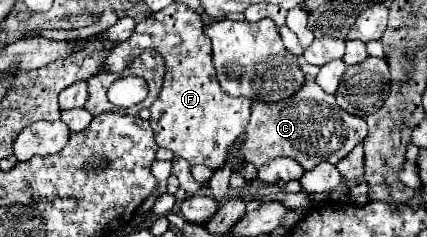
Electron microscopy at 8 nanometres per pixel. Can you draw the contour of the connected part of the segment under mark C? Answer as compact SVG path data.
M307 81L303 89L281 103L267 105L255 101L245 133L247 139L243 141L241 155L255 167L277 157L291 157L301 163L303 169L311 169L321 161L337 165L343 157L347 157L355 145L365 141L367 123L365 119L343 111L335 103L335 97L327 95L315 81Z

